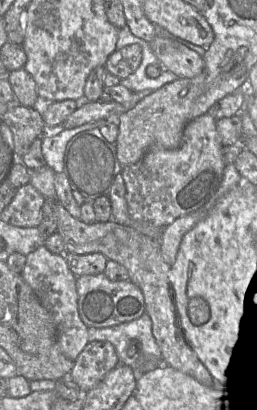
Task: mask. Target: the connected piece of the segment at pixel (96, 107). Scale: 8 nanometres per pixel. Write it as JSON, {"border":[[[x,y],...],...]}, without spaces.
{"border":[[[83,96],[76,102],[77,109],[66,118],[62,128],[76,128],[92,121],[105,120],[110,116],[120,116],[123,113],[123,105],[115,101],[90,102]]]}

